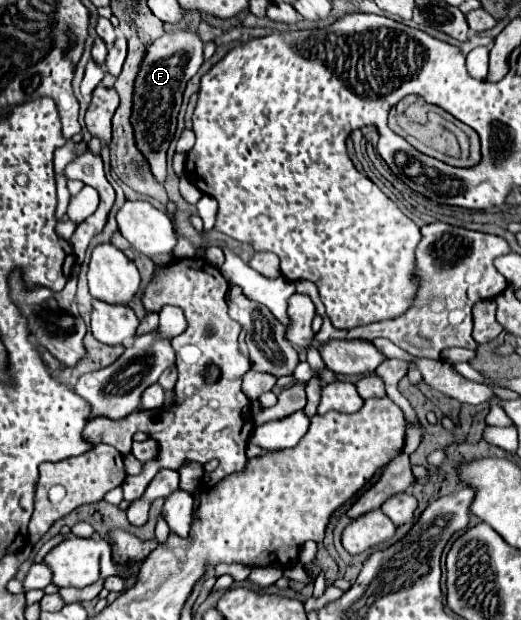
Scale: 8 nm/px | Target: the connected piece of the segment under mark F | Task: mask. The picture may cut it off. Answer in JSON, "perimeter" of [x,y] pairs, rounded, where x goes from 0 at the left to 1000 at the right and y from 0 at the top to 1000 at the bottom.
{"perimeter":[[[365,44],[315,53],[280,76],[257,131],[257,166],[250,198],[257,205],[257,227],[265,244],[280,253],[288,276],[303,295],[319,292],[319,247],[338,211],[338,189],[349,166],[349,150],[365,124],[384,111],[392,98],[392,69],[380,50]]]}

